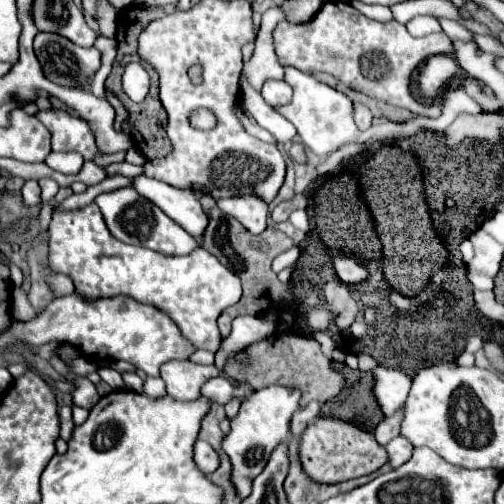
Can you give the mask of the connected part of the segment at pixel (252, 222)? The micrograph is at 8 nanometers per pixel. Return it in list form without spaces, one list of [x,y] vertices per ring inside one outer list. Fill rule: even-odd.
[[[255,194],[219,198],[217,204],[223,212],[229,212],[237,220],[241,220],[241,224],[245,228],[249,228],[249,232],[253,232],[253,234],[261,234],[267,228],[269,204]]]

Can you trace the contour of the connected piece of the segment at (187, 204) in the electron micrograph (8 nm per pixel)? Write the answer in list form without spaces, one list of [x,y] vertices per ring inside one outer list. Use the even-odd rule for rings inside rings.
[[[147,176],[133,178],[135,190],[157,204],[169,218],[173,218],[181,228],[185,228],[193,238],[203,236],[207,228],[207,214],[199,204],[199,196],[185,188],[175,188],[161,180]]]

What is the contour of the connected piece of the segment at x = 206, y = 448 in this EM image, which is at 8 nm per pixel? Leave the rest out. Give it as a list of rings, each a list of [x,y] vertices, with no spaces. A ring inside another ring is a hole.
[[[203,440],[195,442],[195,462],[205,474],[213,474],[219,468],[219,454]]]

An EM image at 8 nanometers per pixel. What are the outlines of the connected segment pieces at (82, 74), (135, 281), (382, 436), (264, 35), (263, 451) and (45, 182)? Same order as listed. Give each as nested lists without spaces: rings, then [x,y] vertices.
[[[45,32],[35,36],[35,54],[45,76],[69,88],[87,86],[101,64],[101,52],[95,46],[81,48],[57,34]]]
[[[95,204],[79,210],[53,212],[49,234],[49,264],[53,270],[71,276],[79,294],[93,300],[117,294],[135,296],[135,300],[167,312],[173,322],[179,324],[181,334],[191,340],[197,350],[219,350],[221,334],[217,318],[225,308],[239,302],[241,280],[211,252],[197,246],[187,256],[165,256],[155,250],[123,244],[111,236]]]
[[[399,408],[393,416],[387,416],[387,418],[375,428],[375,440],[385,446],[389,440],[393,440],[395,436],[399,436],[399,432],[401,432],[401,422],[403,422],[403,408]]]
[[[271,8],[263,14],[253,58],[249,62],[245,62],[245,66],[243,66],[243,74],[255,90],[261,90],[261,84],[269,78],[275,78],[275,80],[283,78],[281,64],[277,62],[277,54],[273,48],[273,30],[275,30],[277,22],[281,22],[281,20],[285,20],[281,8]]]
[[[267,386],[263,390],[253,392],[239,408],[239,414],[231,420],[231,432],[223,438],[223,450],[231,458],[233,464],[233,484],[239,492],[239,496],[249,496],[249,488],[253,482],[253,476],[257,476],[269,458],[269,452],[285,440],[289,440],[289,422],[295,410],[299,410],[299,398],[301,390],[297,388],[285,388],[285,386]]]
[[[42,178],[38,181],[39,186],[41,188],[41,198],[43,202],[44,208],[49,210],[49,214],[52,216],[52,209],[49,206],[49,202],[53,199],[53,197],[59,191],[59,185],[51,178]]]

